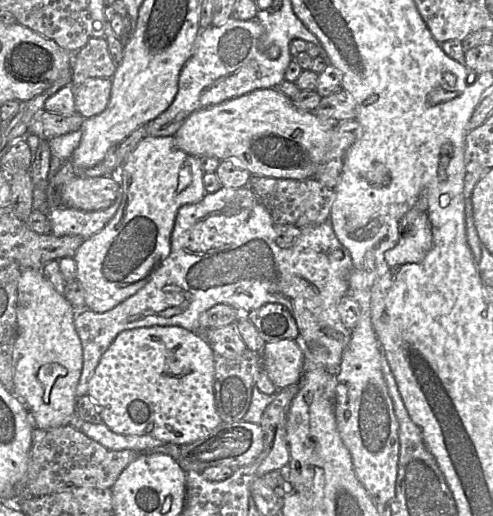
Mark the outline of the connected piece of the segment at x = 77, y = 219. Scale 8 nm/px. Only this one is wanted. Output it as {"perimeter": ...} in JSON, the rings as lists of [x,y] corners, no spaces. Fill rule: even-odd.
{"perimeter":[[[121,187],[113,204],[106,209],[83,211],[55,205],[50,209],[51,234],[76,235],[88,239],[101,231],[117,212],[122,200]]]}

